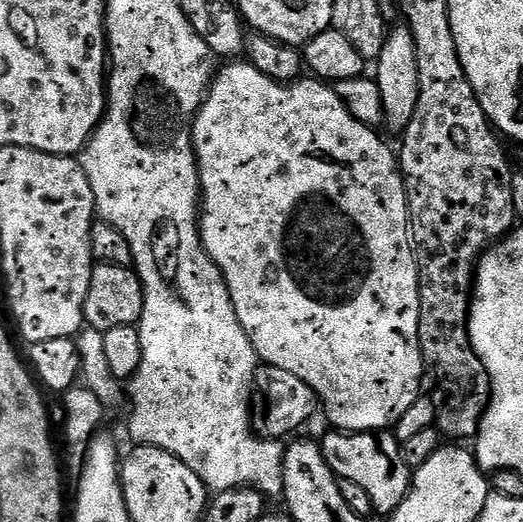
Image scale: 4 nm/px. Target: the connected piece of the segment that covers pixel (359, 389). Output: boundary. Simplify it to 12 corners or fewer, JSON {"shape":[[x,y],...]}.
{"shape":[[249,61],[194,118],[202,247],[331,428],[423,394],[399,160]]}

